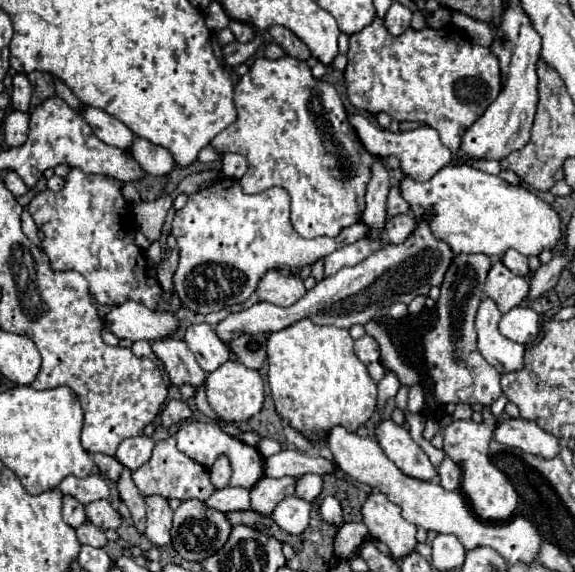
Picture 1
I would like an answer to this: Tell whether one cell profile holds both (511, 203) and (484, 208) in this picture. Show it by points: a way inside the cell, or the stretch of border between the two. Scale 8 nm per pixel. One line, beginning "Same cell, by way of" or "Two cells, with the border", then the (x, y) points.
Same cell, by way of (495, 199)

